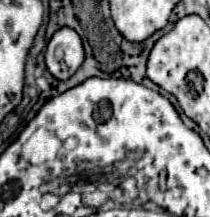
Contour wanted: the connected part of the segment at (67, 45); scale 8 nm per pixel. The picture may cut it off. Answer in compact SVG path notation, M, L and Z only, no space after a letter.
M71 28L57 30L45 50L45 64L55 80L69 80L83 64L83 58L81 38Z

